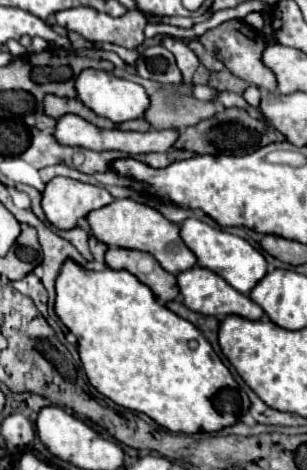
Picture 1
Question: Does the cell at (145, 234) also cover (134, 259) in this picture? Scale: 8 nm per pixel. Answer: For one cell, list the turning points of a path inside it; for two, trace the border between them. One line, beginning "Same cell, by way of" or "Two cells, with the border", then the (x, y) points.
Two cells, with the border (109, 247), (119, 246), (120, 248), (149, 252), (156, 258), (164, 270), (167, 270), (170, 274), (177, 275)

